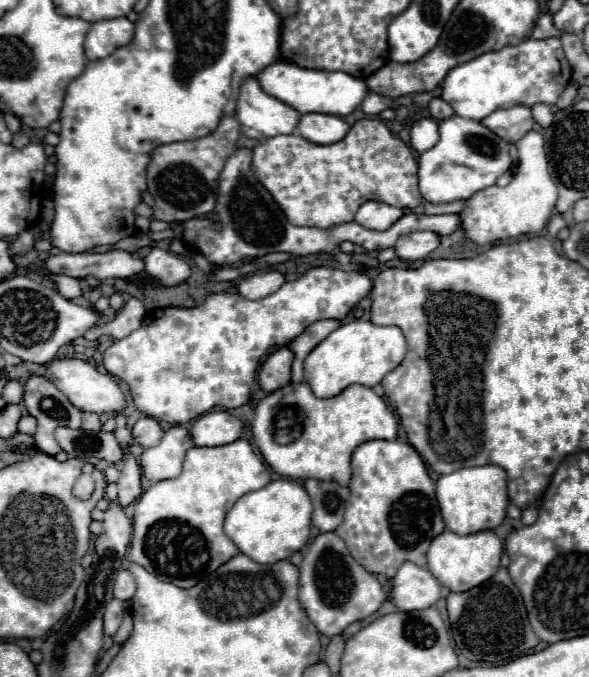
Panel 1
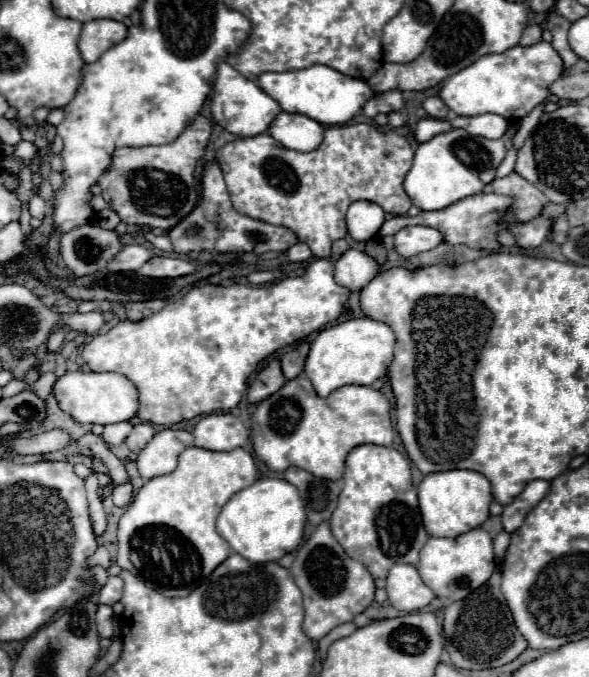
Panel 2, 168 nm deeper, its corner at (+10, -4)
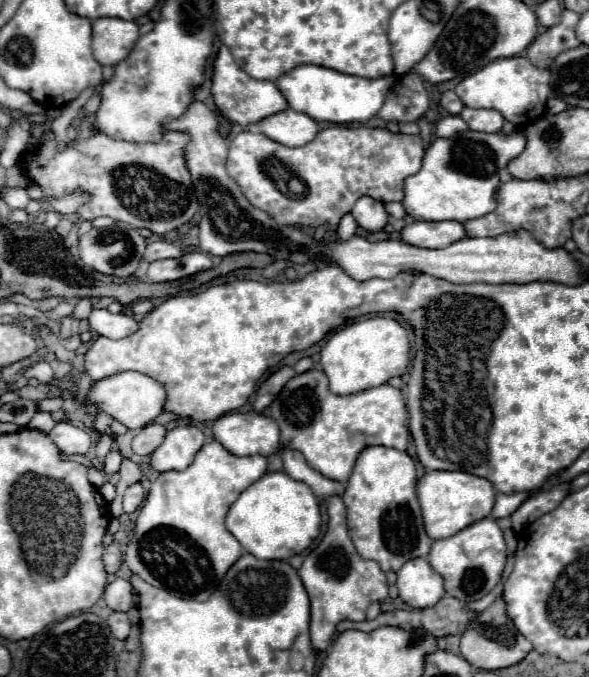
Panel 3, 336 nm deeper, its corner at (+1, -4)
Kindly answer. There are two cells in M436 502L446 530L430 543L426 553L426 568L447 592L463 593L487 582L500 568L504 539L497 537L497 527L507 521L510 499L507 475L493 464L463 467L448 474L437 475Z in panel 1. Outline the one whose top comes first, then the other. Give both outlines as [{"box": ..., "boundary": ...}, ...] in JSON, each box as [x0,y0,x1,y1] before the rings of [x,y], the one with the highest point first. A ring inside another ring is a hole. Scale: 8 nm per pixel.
[{"box":[436,464,510,535],"boundary":[[[493,464],[463,467],[448,474],[437,475],[436,502],[446,530],[457,535],[470,535],[497,527],[507,521],[506,510],[510,499],[507,492],[507,475],[503,468]]]},{"box":[426,530,504,593],"boundary":[[[444,530],[430,543],[426,553],[426,568],[431,571],[447,592],[463,593],[472,587],[487,582],[500,568],[504,539],[497,537],[497,531],[485,530],[470,535],[457,535],[453,531]]]}]

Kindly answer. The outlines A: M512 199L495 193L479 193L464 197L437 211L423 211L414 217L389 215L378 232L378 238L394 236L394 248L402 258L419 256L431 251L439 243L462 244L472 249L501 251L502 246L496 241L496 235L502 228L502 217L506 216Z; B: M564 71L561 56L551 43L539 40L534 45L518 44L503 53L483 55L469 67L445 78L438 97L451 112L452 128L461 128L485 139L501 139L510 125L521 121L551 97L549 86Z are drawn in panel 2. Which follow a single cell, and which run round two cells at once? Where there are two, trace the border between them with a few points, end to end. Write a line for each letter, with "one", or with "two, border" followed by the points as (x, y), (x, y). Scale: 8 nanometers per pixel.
A: two, border (394, 236), (402, 227), (420, 224), (436, 228), (443, 235), (444, 241)
B: two, border (451, 114), (473, 116), (485, 112), (493, 112), (504, 116), (512, 123)

